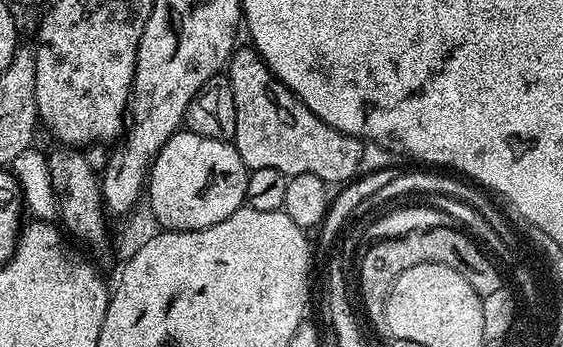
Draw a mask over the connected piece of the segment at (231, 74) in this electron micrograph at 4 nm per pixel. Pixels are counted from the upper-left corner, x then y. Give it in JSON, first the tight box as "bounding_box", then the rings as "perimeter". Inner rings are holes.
{"bounding_box":[227,47,362,183],"perimeter":[[[246,47],[238,48],[229,59],[227,66],[229,85],[233,88],[235,99],[235,135],[231,144],[239,151],[243,163],[251,171],[263,167],[275,167],[283,171],[288,178],[300,173],[319,175],[319,179],[330,183],[348,183],[358,176],[357,168],[361,165],[362,142],[356,137],[347,135],[318,117],[309,110],[300,99],[280,81],[267,67],[264,59],[257,54],[256,49]]]}

